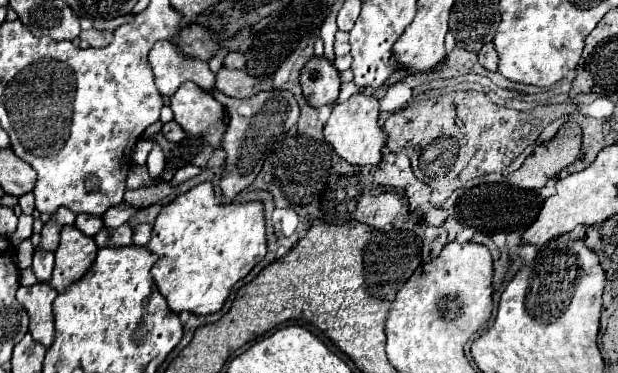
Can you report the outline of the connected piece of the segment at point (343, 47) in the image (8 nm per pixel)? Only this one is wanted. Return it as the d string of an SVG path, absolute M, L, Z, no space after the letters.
M338 31L338 33L336 33L336 41L334 41L334 55L336 55L336 57L340 57L340 55L348 55L348 53L350 53L348 33Z

